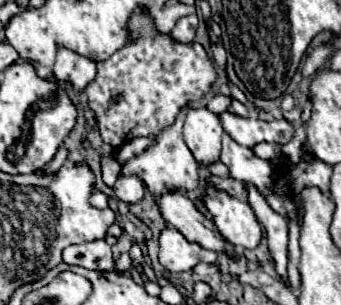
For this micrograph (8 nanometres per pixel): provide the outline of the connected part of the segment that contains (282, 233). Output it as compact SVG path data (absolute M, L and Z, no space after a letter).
M244 184L246 196L248 196L248 204L252 206L256 218L260 220L260 224L264 226L266 234L268 234L268 246L270 246L270 254L276 262L276 272L280 276L280 280L284 284L288 284L288 224L286 218L280 216L278 212L274 212L268 202L264 200L264 196L258 192L258 188L254 184Z

